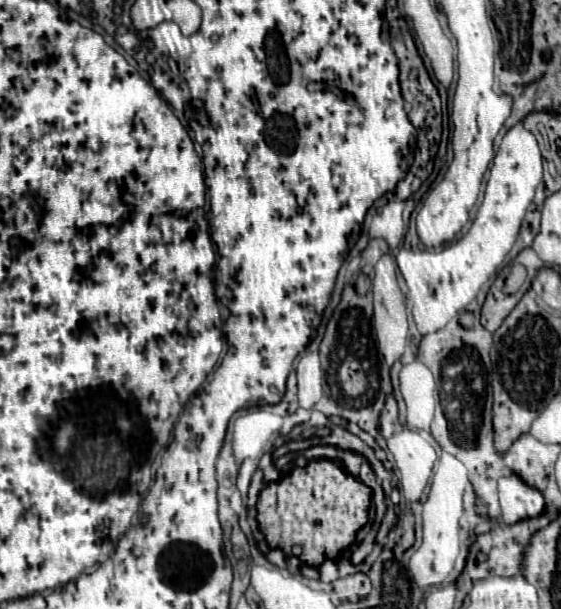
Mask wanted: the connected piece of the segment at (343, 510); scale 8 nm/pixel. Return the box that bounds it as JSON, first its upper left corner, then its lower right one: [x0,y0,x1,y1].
[256,459,372,567]

